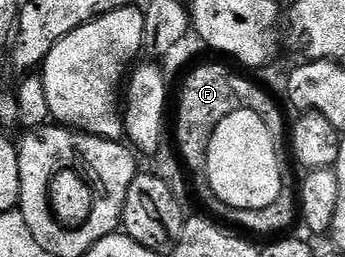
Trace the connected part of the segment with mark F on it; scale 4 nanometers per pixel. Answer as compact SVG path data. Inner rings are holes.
M198 66L183 80L182 91L178 94L178 119L174 122L174 134L178 137L178 150L182 153L183 164L194 173L194 190L198 193L199 200L211 210L209 213L213 215L215 219L221 220L223 223L231 222L231 224L226 224L229 224L231 227L239 226L239 228L234 228L242 232L249 232L251 235L274 234L270 236L278 236L283 232L289 231L286 229L288 229L293 222L296 222L300 214L299 207L296 205L295 183L293 186L290 180L283 181L282 187L280 188L280 196L276 201L268 208L260 208L259 210L232 208L228 204L224 204L224 200L220 200L216 196L216 192L212 192L212 188L208 184L208 176L206 175L206 143L212 140L212 132L214 131L214 127L220 124L220 120L224 116L228 116L233 110L239 109L240 106L236 92L232 92L232 80L230 76L231 71L229 69L225 70L222 66Z

